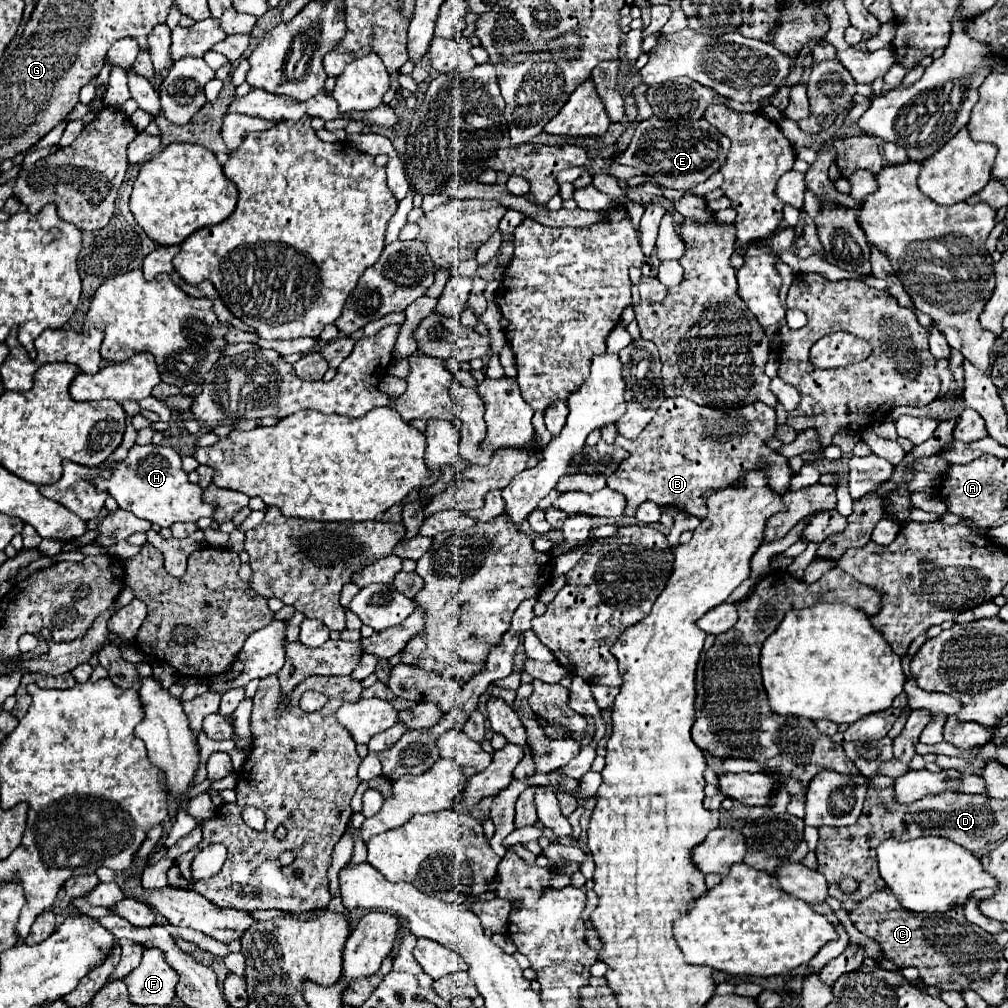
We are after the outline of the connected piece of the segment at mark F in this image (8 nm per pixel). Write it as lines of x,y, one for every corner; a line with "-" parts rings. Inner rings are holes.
146,949
142,963
126,975
130,1001
138,1005
168,1005
174,999
178,973
168,965
160,949

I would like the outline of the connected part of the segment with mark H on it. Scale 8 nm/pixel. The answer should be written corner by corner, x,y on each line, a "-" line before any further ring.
134,445
124,461
112,463
110,473
96,475
92,481
98,489
106,489
122,509
160,527
170,527
176,521
198,521
200,517
212,517
216,511
214,505
202,501
202,489
188,481
180,455
166,445

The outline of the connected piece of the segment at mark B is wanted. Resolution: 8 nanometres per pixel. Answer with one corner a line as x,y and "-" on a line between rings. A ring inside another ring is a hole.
668,397
636,439
616,437
614,445
624,447
630,457
608,477
608,487
626,497
628,515
634,515
640,503
654,501
660,507
676,507
698,519
706,517
704,493
708,489
716,493
724,487
742,483
746,469
764,471
768,487
784,495
790,491
792,469
784,455
766,445
774,433
776,413
762,402
720,411
714,407
700,407
686,397
-
760,463
766,465
758,467

